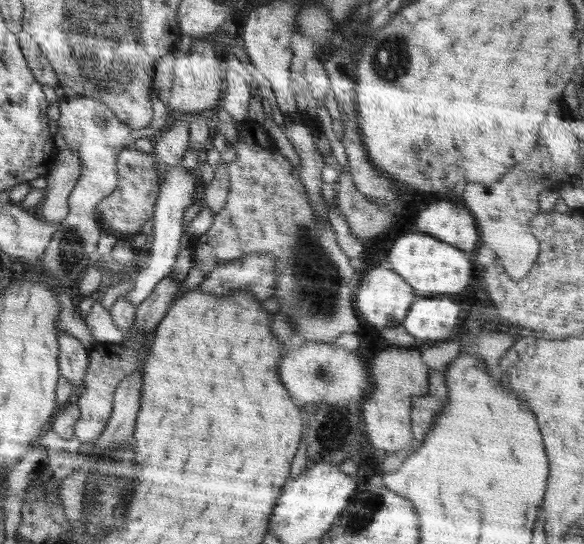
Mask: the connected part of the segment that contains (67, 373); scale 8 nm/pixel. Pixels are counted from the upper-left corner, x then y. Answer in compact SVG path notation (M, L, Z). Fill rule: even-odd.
M57 331L59 342L59 373L72 383L74 394L81 394L89 365L89 351L67 332Z

